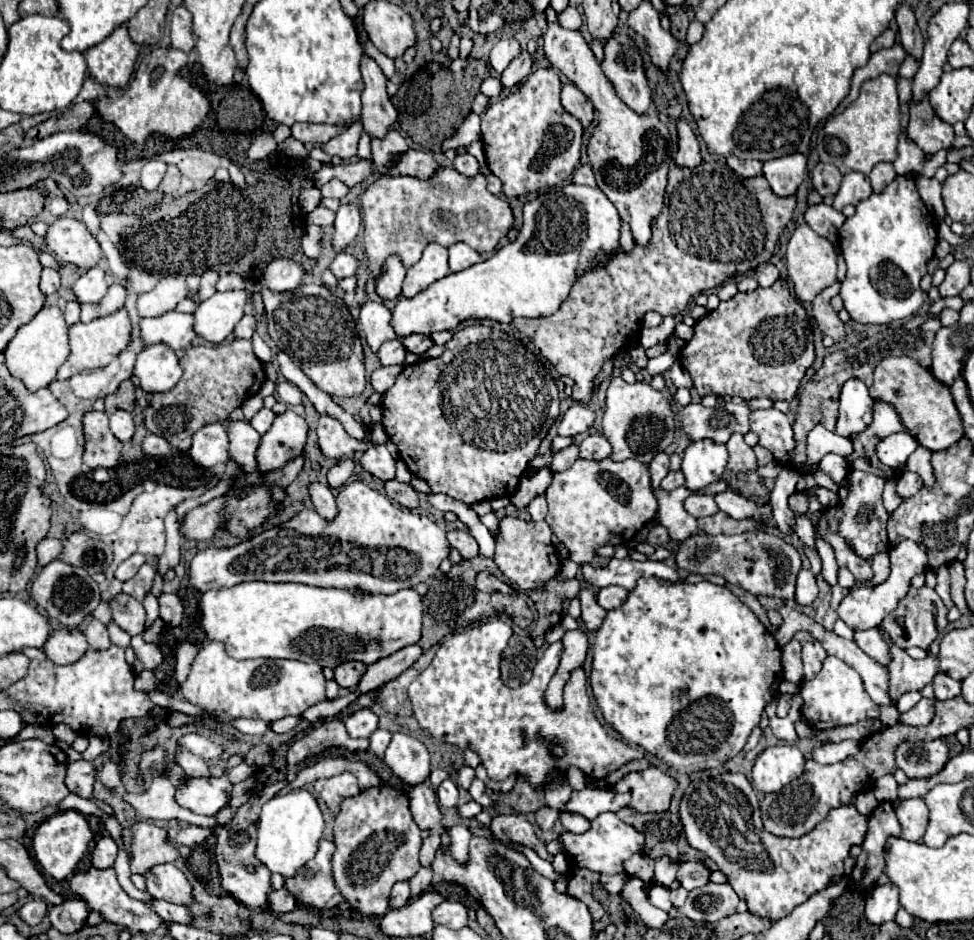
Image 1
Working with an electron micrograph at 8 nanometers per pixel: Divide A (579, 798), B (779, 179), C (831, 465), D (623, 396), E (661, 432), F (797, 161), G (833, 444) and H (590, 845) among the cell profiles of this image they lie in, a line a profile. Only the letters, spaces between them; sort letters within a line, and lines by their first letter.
A
B F
C
D E
G
H

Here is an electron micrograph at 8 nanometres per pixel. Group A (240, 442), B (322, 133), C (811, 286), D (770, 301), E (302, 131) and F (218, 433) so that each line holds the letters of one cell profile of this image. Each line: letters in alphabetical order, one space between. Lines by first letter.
A
B E
C
D
F

